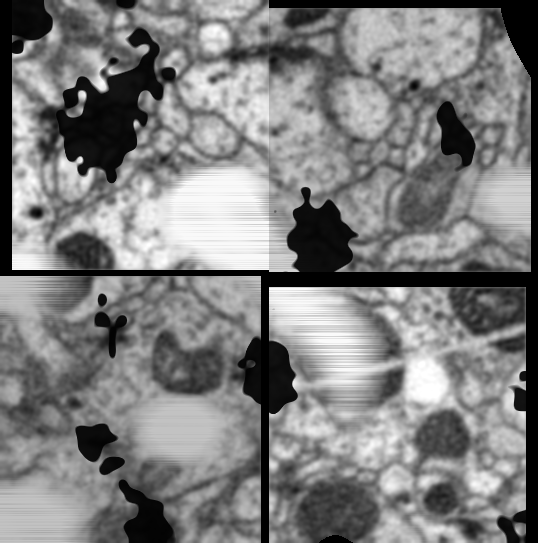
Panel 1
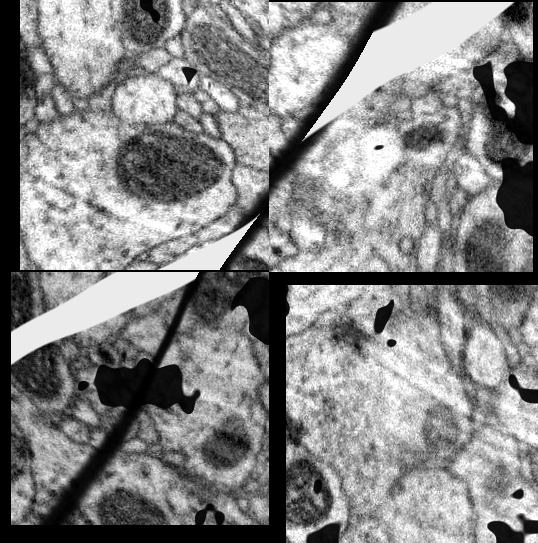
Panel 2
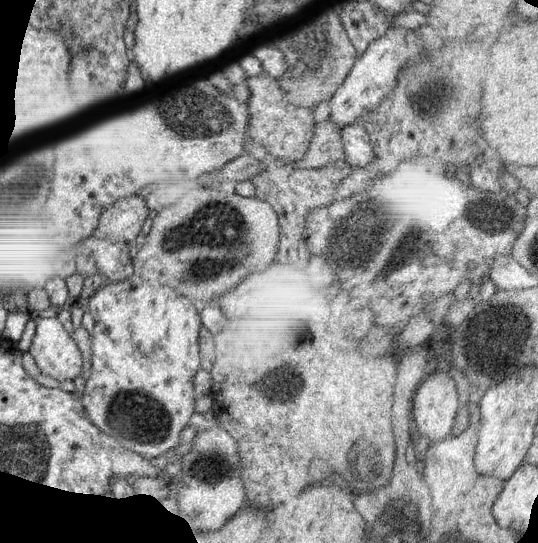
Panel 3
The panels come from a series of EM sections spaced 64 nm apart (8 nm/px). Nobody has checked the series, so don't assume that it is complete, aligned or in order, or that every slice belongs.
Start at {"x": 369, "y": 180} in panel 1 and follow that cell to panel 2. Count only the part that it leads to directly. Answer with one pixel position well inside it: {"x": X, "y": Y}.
{"x": 259, "y": 144}

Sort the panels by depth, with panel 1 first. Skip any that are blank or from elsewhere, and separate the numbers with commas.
1, 3, 2

